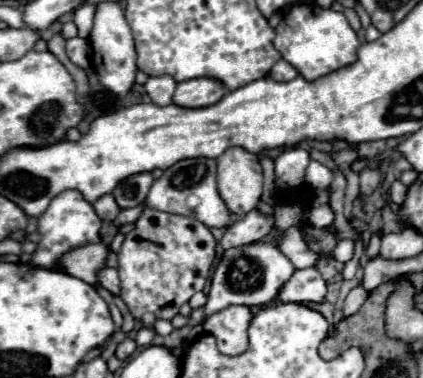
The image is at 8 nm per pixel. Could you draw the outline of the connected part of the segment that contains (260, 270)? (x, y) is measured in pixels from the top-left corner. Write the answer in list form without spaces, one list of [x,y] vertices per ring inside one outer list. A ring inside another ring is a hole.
[[[256,241],[248,245],[240,245],[236,249],[226,249],[220,263],[212,275],[212,287],[208,293],[208,301],[204,305],[206,317],[222,311],[230,305],[246,305],[246,307],[266,307],[276,303],[282,287],[294,273],[294,265],[290,259],[280,251],[276,243]]]

